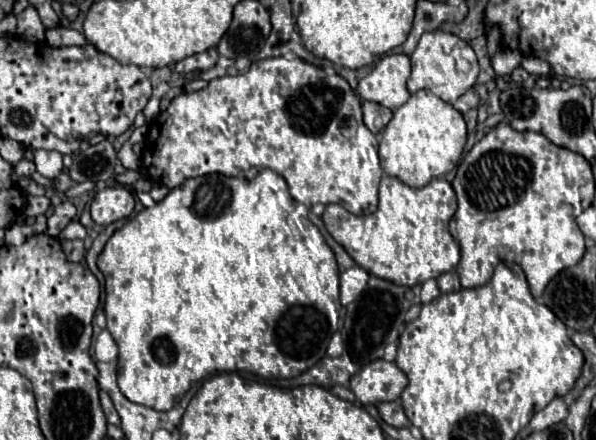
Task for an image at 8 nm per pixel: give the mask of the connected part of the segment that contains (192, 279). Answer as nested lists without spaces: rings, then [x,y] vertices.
[[[259,171],[251,181],[225,177],[225,175],[203,175],[195,179],[187,179],[181,187],[171,189],[163,201],[155,203],[149,209],[137,213],[129,223],[117,229],[107,245],[103,247],[97,267],[105,277],[105,317],[107,331],[113,335],[119,347],[119,365],[117,365],[117,383],[121,393],[139,405],[153,407],[157,411],[169,411],[189,389],[193,383],[205,379],[211,373],[249,371],[259,377],[279,377],[291,379],[313,367],[319,359],[325,357],[325,349],[329,345],[331,335],[337,331],[339,319],[339,267],[331,247],[325,243],[319,229],[307,219],[307,211],[297,214],[295,201],[289,195],[285,179],[271,171]]]

